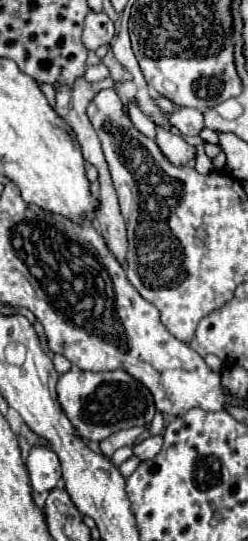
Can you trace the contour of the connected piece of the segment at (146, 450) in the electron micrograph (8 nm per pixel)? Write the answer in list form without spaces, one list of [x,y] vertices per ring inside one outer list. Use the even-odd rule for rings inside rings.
[[[149,435],[141,443],[133,445],[133,453],[139,459],[151,459],[151,457],[155,457],[161,451],[161,445],[163,445],[163,437],[161,435]]]

